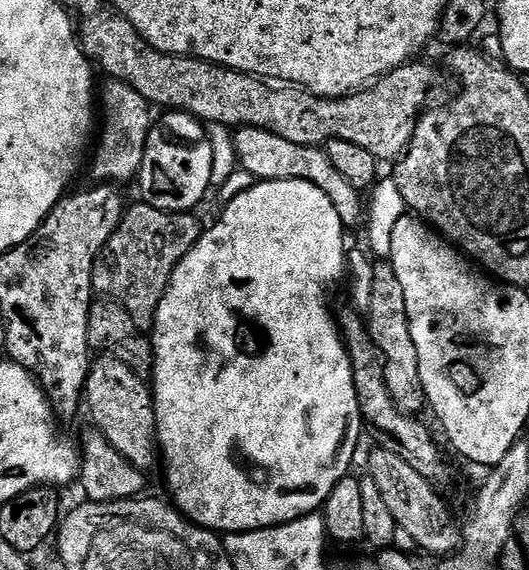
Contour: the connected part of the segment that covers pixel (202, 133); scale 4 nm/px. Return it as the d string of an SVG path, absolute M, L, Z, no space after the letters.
M168 111L153 124L146 139L146 151L138 174L140 193L147 204L167 213L187 213L213 188L210 171L214 151L205 122L183 111Z

